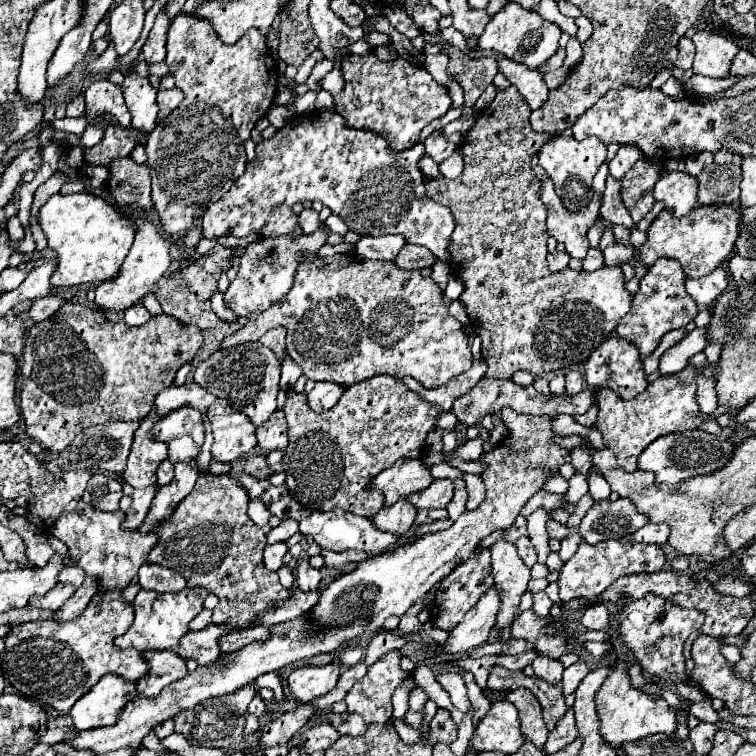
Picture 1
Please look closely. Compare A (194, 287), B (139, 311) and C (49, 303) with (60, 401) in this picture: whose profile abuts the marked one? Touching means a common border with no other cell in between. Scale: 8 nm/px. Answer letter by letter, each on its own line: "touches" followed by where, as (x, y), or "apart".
A: touches (188, 324)
B: touches (136, 326)
C: touches (53, 315)

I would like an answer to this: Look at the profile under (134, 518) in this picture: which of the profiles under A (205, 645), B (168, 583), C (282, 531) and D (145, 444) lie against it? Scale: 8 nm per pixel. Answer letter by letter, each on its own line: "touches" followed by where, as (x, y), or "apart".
A: apart
B: apart
C: apart
D: touches (146, 486)

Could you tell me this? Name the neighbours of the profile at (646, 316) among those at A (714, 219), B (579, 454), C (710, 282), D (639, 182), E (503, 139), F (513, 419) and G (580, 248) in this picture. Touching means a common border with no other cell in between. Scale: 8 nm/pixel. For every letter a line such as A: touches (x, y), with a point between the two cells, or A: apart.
A: touches (671, 258)
B: apart
C: touches (688, 293)
D: apart
E: touches (624, 314)
F: apart
G: apart

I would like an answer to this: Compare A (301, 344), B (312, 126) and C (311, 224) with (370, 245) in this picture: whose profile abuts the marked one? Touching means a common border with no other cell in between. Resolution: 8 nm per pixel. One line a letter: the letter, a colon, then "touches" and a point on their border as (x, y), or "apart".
A: touches (372, 258)
B: touches (385, 235)
C: apart

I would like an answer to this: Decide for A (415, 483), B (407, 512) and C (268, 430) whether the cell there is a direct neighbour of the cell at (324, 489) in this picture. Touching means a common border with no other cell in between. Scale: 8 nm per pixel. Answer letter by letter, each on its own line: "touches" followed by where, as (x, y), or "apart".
A: touches (385, 469)
B: touches (377, 511)
C: touches (287, 429)

